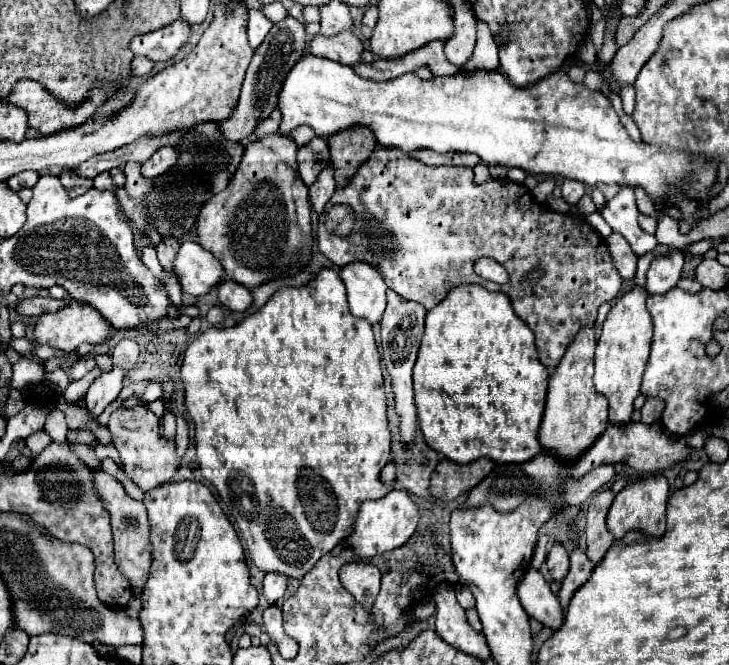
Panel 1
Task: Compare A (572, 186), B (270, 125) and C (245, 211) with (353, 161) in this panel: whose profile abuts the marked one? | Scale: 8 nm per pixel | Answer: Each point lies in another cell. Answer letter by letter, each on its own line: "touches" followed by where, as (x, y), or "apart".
A: apart
B: apart
C: apart

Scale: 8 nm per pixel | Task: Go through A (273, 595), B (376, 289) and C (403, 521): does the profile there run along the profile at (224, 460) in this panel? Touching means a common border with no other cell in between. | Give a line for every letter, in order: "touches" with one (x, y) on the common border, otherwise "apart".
A: touches (278, 573)
B: touches (347, 301)
C: touches (357, 511)

